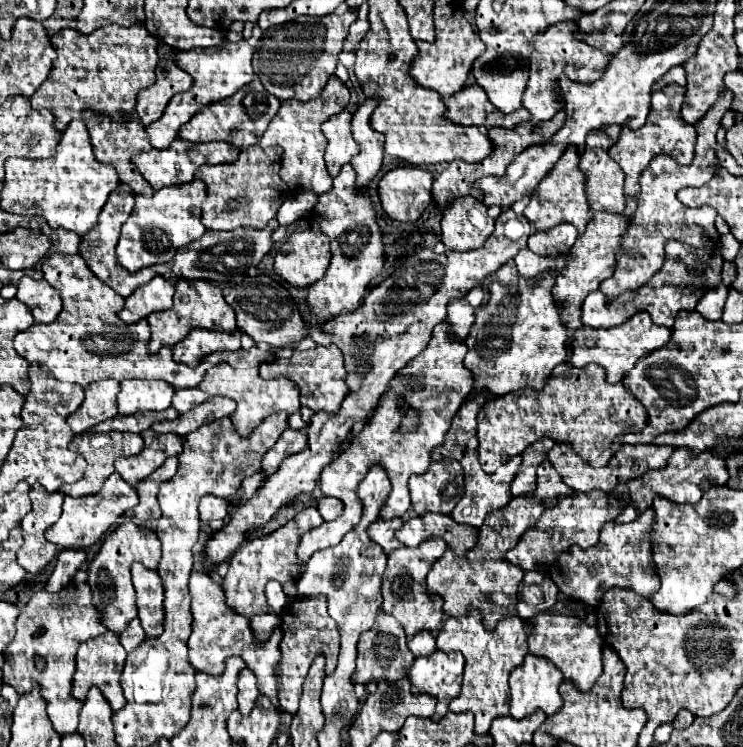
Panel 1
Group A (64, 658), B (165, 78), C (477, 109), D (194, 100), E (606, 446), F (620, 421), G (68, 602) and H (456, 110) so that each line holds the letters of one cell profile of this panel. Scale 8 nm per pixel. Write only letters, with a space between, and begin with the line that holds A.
A G
B
C H
D
E F

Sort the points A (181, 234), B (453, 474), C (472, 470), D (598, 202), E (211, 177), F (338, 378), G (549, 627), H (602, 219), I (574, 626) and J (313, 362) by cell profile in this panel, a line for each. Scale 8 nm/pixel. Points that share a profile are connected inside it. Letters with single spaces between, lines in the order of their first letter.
A
B
C
D
E
F J
G I
H

